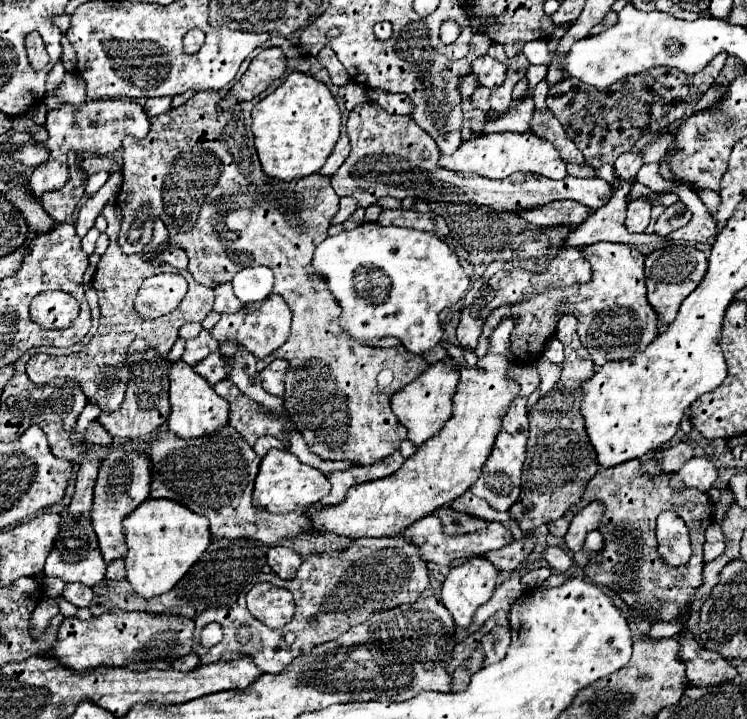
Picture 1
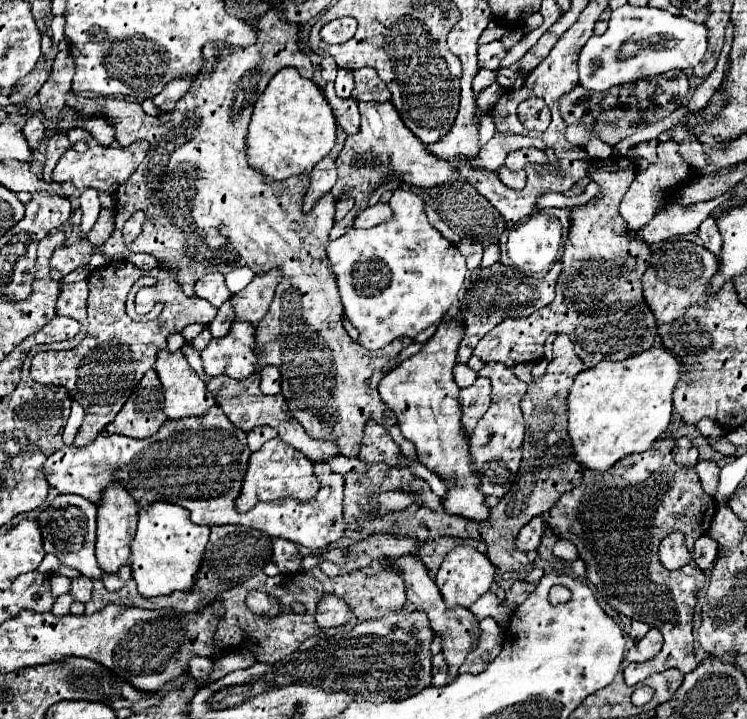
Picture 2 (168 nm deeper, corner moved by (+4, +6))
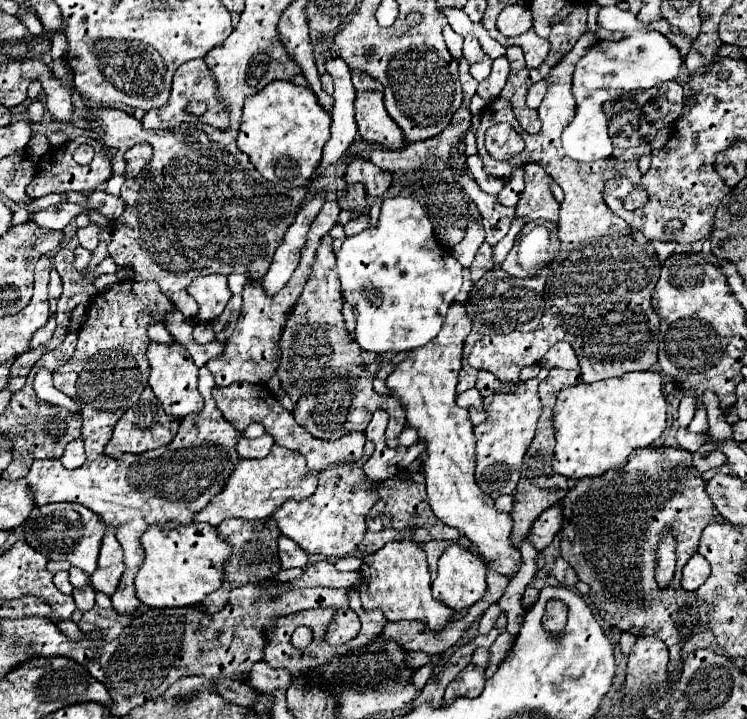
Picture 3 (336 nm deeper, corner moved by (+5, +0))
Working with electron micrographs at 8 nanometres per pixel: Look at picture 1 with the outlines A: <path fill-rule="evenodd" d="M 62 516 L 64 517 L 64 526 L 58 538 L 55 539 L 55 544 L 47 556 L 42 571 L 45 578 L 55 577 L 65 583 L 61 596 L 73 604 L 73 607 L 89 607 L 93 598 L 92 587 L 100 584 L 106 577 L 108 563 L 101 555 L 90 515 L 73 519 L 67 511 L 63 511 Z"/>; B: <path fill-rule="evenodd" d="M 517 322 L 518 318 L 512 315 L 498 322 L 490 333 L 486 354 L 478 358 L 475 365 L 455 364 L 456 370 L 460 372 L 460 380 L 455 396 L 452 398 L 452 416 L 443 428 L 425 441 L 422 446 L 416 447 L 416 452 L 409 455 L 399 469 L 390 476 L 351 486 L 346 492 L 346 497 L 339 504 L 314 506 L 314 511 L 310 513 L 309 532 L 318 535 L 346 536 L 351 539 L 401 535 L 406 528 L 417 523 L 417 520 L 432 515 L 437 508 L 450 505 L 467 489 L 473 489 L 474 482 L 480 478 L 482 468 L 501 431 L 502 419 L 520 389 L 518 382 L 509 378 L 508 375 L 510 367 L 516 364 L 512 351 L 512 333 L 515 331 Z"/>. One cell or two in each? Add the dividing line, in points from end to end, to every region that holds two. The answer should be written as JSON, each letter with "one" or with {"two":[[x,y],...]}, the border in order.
{"A":{"two":[[65,583],[80,582],[91,587]]},"B":"one"}

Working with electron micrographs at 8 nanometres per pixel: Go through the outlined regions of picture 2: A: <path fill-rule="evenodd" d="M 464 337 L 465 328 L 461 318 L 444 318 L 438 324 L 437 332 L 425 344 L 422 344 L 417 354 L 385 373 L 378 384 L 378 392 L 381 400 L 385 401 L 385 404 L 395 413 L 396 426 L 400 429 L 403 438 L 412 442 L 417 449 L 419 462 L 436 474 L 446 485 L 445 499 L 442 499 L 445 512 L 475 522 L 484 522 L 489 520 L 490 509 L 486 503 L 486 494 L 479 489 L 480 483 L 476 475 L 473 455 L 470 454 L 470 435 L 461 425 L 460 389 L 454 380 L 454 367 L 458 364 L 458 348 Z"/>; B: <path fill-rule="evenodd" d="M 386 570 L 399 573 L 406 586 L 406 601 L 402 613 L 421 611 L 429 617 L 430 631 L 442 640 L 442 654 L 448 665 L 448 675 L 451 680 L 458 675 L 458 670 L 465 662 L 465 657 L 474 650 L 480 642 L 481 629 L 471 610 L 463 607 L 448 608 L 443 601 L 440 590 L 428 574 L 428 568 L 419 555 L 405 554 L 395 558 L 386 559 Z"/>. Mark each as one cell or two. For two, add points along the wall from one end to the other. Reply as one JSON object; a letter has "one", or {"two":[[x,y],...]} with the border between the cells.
{"A":"one","B":"one"}

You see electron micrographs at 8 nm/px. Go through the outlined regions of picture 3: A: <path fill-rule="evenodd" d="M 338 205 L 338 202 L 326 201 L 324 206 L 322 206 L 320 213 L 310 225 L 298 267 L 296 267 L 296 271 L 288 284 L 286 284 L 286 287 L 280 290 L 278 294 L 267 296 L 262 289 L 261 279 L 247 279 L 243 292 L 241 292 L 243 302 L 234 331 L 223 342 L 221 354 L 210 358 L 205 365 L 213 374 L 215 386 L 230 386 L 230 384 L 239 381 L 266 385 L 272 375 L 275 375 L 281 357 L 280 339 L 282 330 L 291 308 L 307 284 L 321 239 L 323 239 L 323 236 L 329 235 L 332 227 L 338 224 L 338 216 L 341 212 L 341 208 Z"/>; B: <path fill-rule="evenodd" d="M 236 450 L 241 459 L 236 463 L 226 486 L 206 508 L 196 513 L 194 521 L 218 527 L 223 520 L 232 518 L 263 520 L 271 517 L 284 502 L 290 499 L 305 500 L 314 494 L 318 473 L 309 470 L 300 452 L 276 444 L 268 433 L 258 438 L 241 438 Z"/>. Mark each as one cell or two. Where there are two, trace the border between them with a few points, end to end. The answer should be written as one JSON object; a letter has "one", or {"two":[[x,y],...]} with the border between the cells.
{"A":"one","B":{"two":[[274,442],[269,452],[263,457],[241,459]]}}

